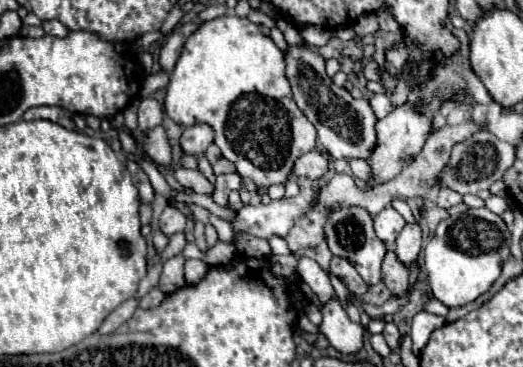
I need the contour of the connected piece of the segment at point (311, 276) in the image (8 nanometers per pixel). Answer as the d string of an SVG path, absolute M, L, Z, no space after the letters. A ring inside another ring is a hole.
M299 257L297 261L297 273L299 277L311 287L311 291L321 299L321 303L329 301L333 297L333 287L329 283L329 275L319 267L317 261L309 257Z

